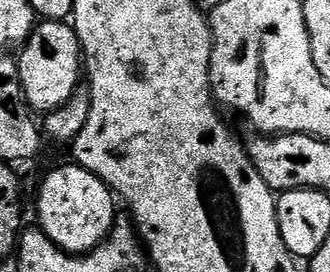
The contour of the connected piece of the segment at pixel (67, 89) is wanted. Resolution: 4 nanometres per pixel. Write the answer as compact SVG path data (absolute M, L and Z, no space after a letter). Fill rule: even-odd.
M37 21L32 27L30 36L19 47L18 83L23 101L39 112L57 110L82 82L82 51L75 29L67 21L49 22Z

